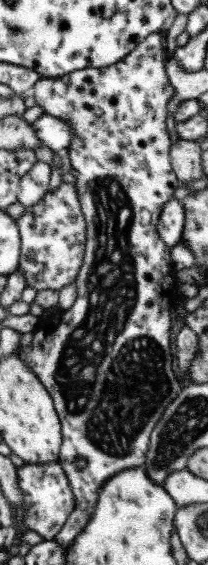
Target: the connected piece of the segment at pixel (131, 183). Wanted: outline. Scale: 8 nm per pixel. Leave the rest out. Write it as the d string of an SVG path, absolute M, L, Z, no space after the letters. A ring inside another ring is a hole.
M151 33L136 45L132 51L128 52L128 55L108 67L98 69L85 67L81 70L60 75L57 78L42 76L32 85L30 90L34 96L35 104L43 109L45 115L66 121L73 132L74 138L66 151L70 159L70 174L76 180L74 181L74 188L76 188L76 196L78 196L78 203L80 204L84 221L86 221L87 230L85 251L82 253L82 265L79 267L78 273L76 273L76 281L74 281L76 285L76 299L70 308L62 311L60 319L58 319L60 323L56 324L56 328L53 326L48 327L44 333L38 335L35 344L30 347L30 351L23 353L24 364L35 373L36 378L50 394L60 422L61 442L58 462L60 462L60 466L62 466L62 470L64 470L64 474L68 478L68 484L72 488L75 505L62 524L60 531L53 537L53 540L62 546L68 546L72 539L82 531L82 527L86 525L88 517L94 511L94 505L96 505L96 499L98 499L98 489L104 485L104 481L108 477L112 477L114 473L120 473L124 469L143 465L154 424L156 424L167 405L176 397L176 394L182 390L180 387L182 381L176 379L176 375L172 371L172 351L170 351L170 341L168 340L170 339L170 323L172 323L170 315L175 313L175 301L180 299L180 290L177 288L177 276L175 275L177 271L170 264L171 247L167 247L160 240L159 233L156 230L156 223L158 223L162 206L170 199L170 195L174 193L174 189L179 185L169 165L169 150L172 142L165 129L165 110L173 89L166 77L164 62L162 35L160 33ZM76 457L80 457L84 461L82 470L78 470L76 465L74 465Z

